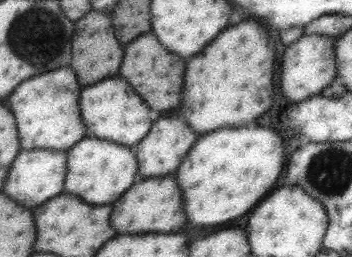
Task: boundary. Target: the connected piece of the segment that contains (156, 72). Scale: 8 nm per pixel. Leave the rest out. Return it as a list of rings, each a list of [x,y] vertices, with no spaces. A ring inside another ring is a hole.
[[[152,32],[140,35],[132,43],[124,45],[124,59],[119,77],[127,81],[143,99],[145,104],[155,111],[167,111],[177,107],[183,101],[183,73],[187,61],[183,57],[170,53]]]

